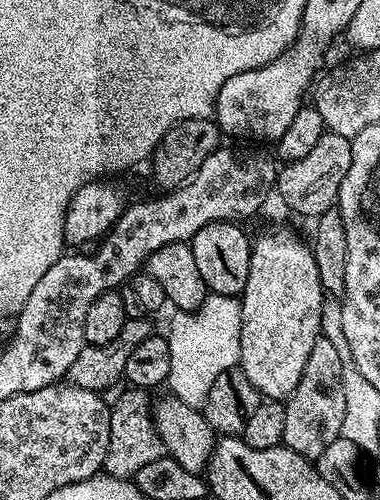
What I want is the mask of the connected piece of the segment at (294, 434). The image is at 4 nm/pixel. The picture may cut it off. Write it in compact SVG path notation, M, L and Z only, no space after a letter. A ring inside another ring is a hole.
M323 338L314 342L310 350L310 358L306 358L306 370L302 370L302 378L298 386L286 398L286 434L283 447L302 454L311 461L317 460L340 437L342 422L346 418L346 394L342 386L346 362L334 344Z

